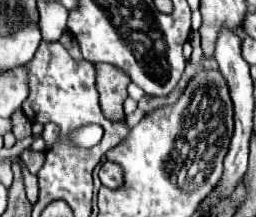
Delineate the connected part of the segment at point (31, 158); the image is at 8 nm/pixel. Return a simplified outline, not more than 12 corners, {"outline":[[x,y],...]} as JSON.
{"outline":[[29,148],[21,154],[21,160],[31,174],[43,168],[45,154],[31,152]]}

